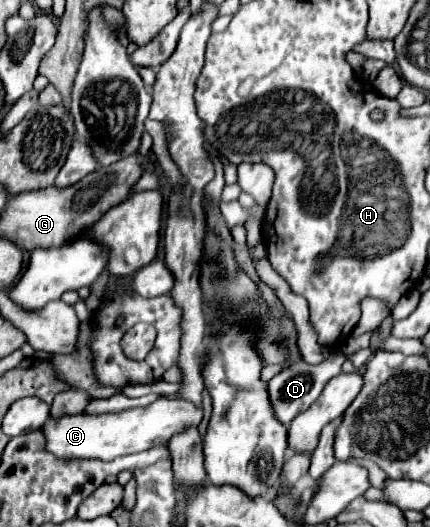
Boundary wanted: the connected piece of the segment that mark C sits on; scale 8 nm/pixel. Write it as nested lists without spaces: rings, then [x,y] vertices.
[[[161,398],[145,408],[131,408],[123,412],[109,414],[65,414],[61,418],[51,418],[43,426],[45,450],[61,460],[115,460],[117,456],[143,452],[157,444],[169,442],[173,434],[185,430],[187,426],[199,426],[203,420],[203,410],[193,408],[193,404],[175,398]]]

